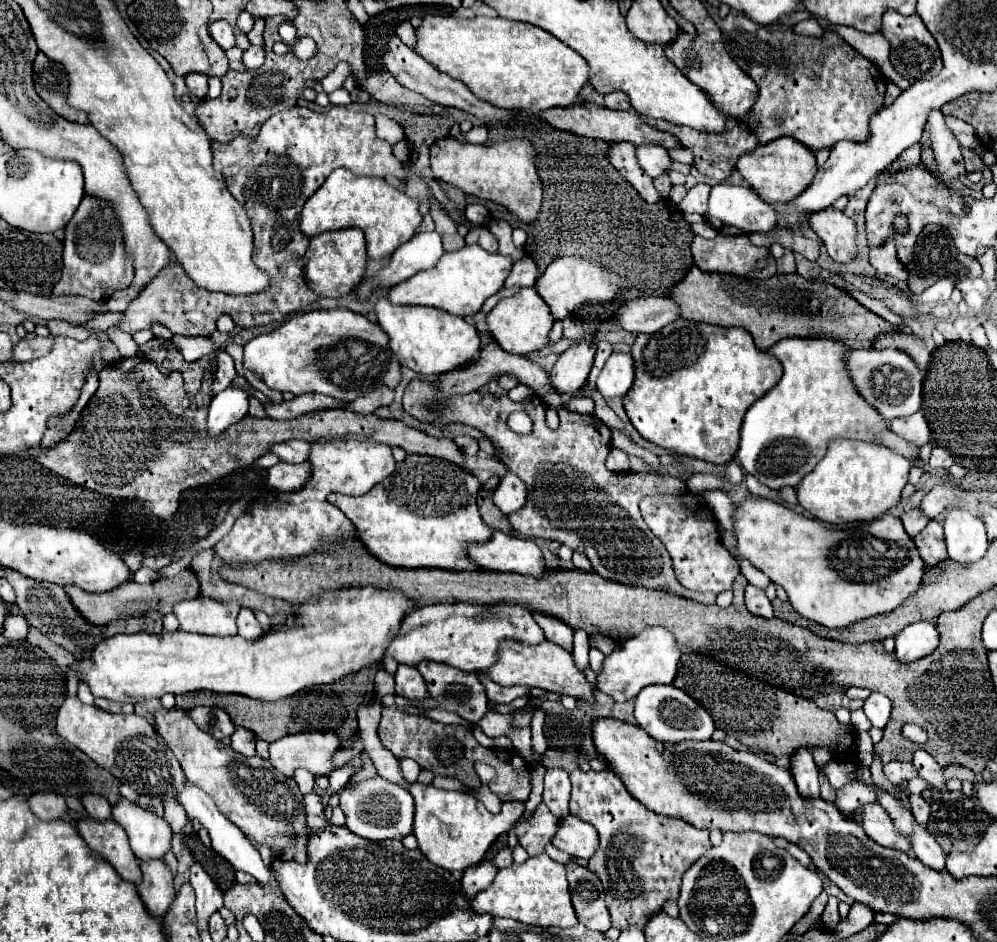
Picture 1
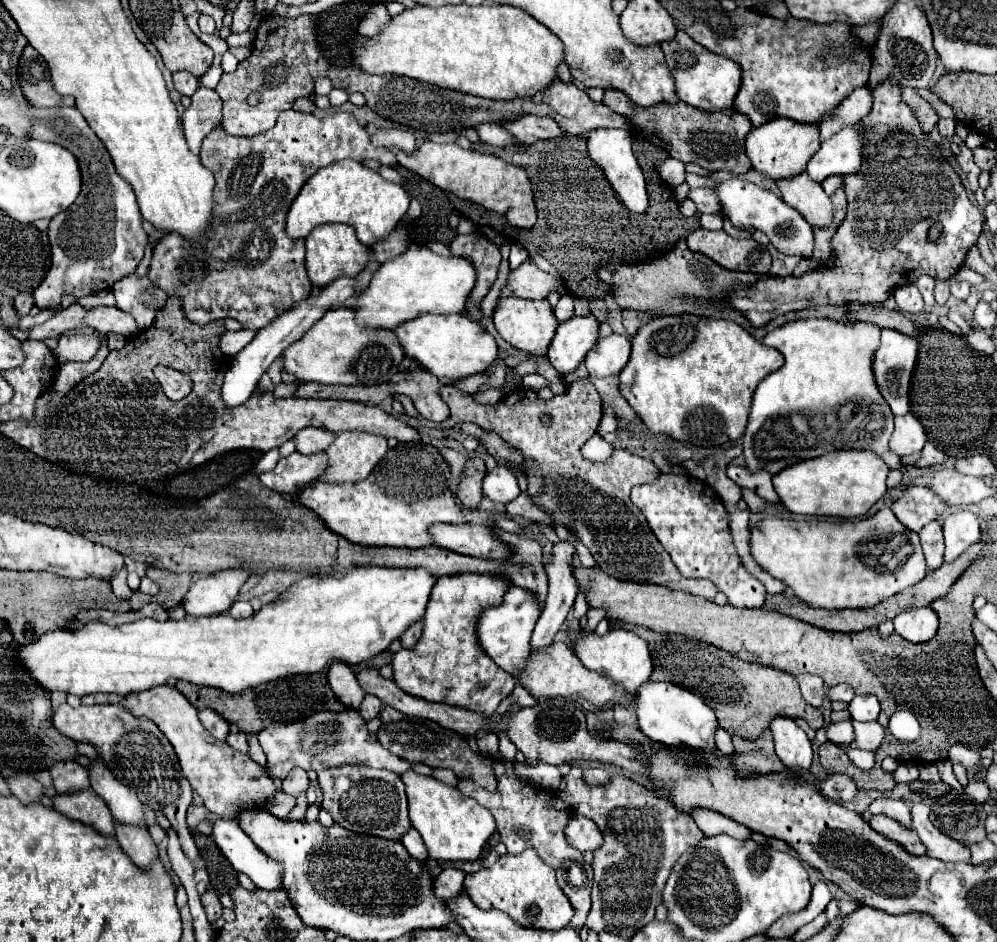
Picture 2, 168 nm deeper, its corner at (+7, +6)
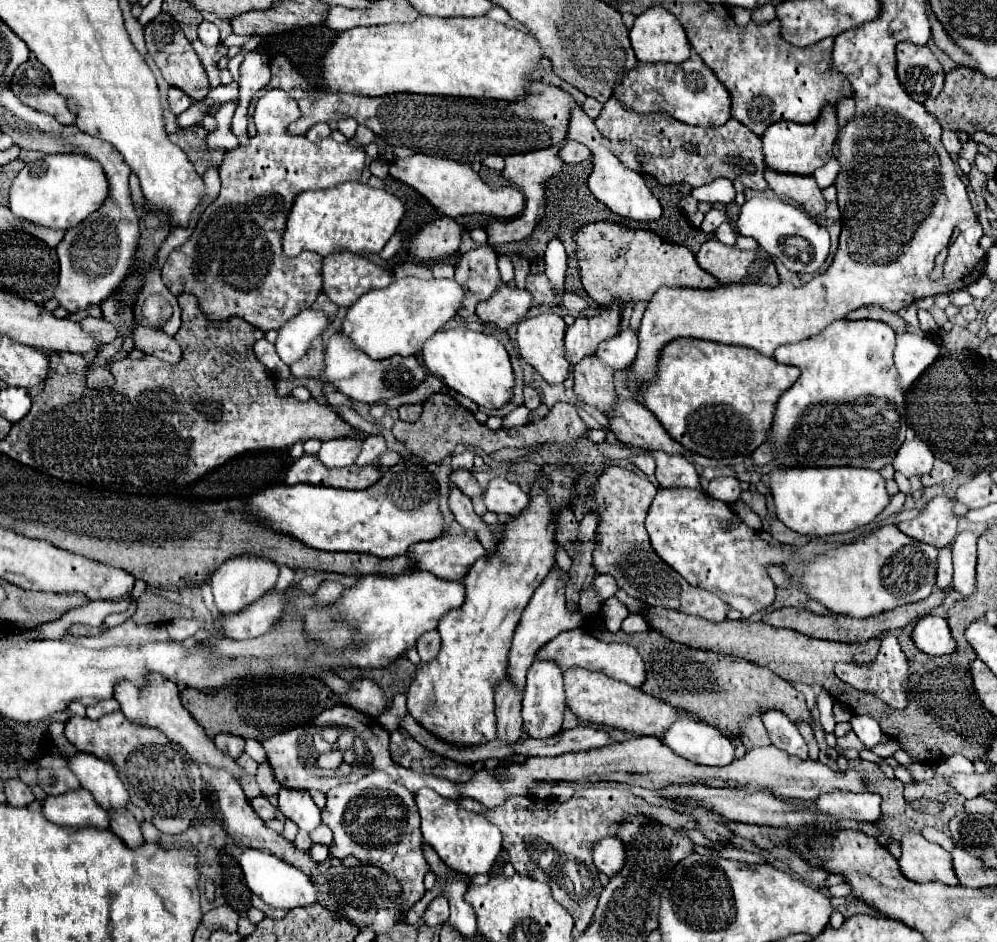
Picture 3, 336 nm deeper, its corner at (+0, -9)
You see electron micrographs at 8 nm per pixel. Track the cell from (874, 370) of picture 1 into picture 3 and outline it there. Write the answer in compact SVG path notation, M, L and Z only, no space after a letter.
M902 333L896 337L894 363L900 373L900 387L908 391L908 387L924 373L936 359L940 357L940 347L924 335Z

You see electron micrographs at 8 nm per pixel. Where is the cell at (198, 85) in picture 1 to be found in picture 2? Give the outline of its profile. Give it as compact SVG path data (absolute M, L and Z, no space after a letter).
M175 72L173 74L173 82L175 82L175 90L183 96L193 96L193 92L199 86L199 78L195 78L189 72Z

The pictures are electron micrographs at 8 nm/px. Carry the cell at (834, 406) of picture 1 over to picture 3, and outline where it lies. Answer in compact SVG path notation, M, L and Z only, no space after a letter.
M838 319L816 337L778 347L774 359L784 365L798 367L802 375L780 397L776 405L774 425L770 431L776 449L774 463L780 467L848 465L848 467L866 467L874 471L880 471L884 465L890 465L896 457L896 451L904 443L908 429L904 421L904 395L900 391L898 373L892 361L894 345L896 345L896 333L888 323L874 319L858 319L858 321Z

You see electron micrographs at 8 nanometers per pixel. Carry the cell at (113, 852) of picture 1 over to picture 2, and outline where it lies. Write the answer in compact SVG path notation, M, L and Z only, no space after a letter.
M77 792L77 796L55 796L53 806L67 818L93 826L101 836L115 838L115 820L103 800L93 792Z

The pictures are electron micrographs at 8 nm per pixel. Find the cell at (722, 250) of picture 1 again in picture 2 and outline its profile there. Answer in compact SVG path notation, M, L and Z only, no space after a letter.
M695 230L687 236L687 246L693 252L705 254L707 258L715 260L727 270L741 270L753 274L767 274L771 268L771 254L767 246L749 240L731 238L725 230L709 232L709 230Z

